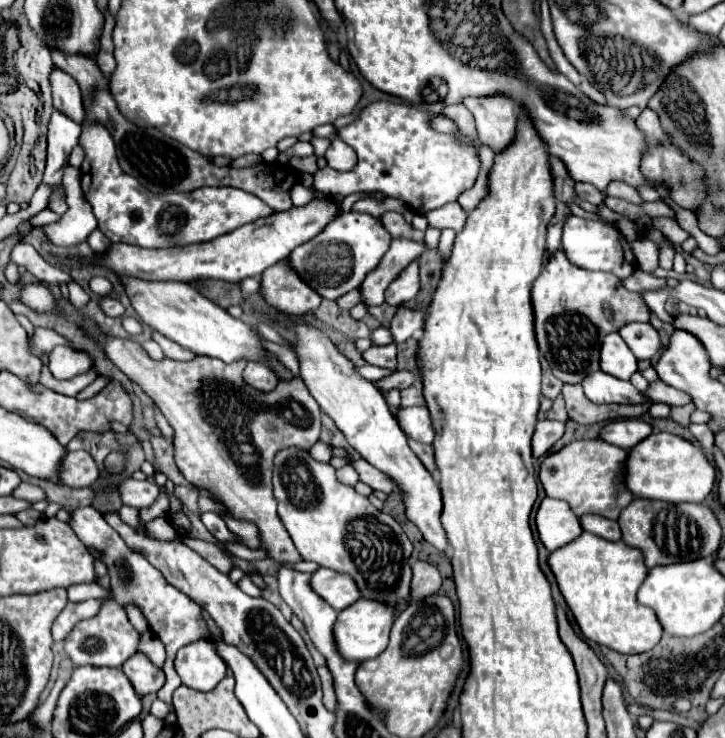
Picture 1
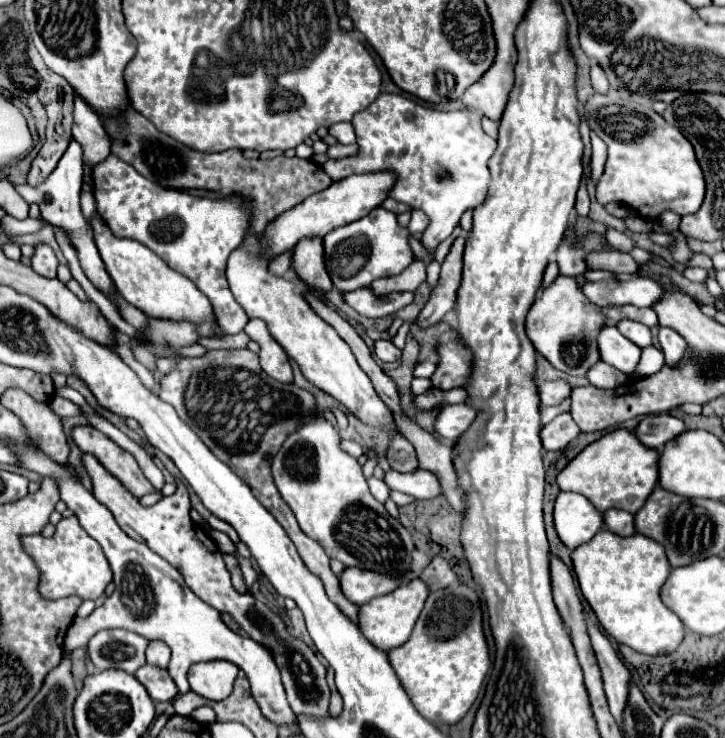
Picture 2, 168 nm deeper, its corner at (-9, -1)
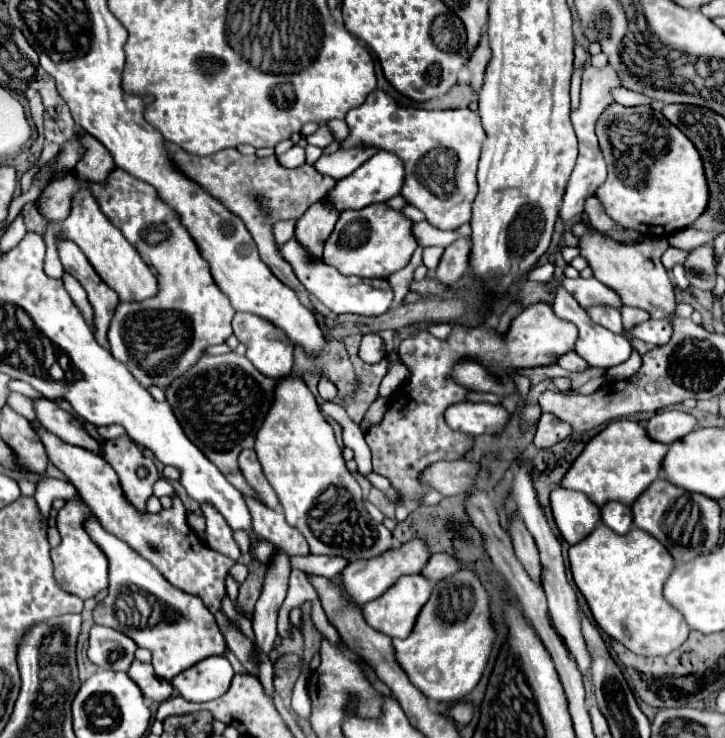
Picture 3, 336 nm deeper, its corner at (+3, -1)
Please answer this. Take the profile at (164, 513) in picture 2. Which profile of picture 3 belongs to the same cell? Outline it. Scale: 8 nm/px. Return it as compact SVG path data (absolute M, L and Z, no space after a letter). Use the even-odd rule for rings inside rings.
M36 429L40 433L40 439L44 441L48 459L68 477L68 481L78 489L84 503L90 507L90 511L98 517L102 527L110 533L114 533L118 539L126 541L136 549L144 559L150 559L160 573L172 581L178 589L200 597L204 605L216 613L222 605L222 599L226 597L226 575L228 569L234 565L228 561L228 557L220 557L220 553L208 549L202 539L188 527L186 523L186 509L180 501L180 497L172 497L172 507L162 509L160 513L148 513L138 511L126 497L120 487L120 479L116 471L98 455L60 441L56 435L48 433L46 429Z

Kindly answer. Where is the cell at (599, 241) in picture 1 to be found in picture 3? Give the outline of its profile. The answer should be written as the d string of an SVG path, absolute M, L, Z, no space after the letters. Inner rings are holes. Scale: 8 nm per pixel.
M536 267L536 269L532 269L530 273L528 273L528 277L530 279L534 279L534 281L548 281L550 277L554 275L554 267Z

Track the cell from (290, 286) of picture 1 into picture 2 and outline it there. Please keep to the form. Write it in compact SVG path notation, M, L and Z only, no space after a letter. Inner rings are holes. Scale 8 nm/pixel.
M304 237L304 241L298 241L298 245L294 247L292 269L296 271L302 283L316 291L328 293L332 289L332 281L328 277L328 271L324 269L322 247L322 237Z

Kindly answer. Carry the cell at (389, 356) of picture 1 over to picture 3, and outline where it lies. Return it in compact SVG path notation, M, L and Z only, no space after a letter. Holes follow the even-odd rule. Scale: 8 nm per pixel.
M368 333L368 335L362 337L360 353L358 355L360 355L360 359L364 363L374 365L374 363L380 363L386 357L386 347L384 347L384 343L382 343L382 339L378 335Z

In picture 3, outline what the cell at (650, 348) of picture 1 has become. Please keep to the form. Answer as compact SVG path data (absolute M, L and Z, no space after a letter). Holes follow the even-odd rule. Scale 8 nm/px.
M596 307L596 309L586 309L588 315L592 315L592 321L596 321L598 325L622 335L624 327L622 327L622 319L620 319L620 311L618 309L606 309L606 307Z

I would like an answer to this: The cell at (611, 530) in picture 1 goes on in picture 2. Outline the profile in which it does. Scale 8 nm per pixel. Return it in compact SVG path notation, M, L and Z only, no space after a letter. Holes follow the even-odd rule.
M608 509L604 513L604 525L612 533L616 533L620 537L630 537L630 535L636 533L636 529L634 529L634 515L624 511L624 509Z

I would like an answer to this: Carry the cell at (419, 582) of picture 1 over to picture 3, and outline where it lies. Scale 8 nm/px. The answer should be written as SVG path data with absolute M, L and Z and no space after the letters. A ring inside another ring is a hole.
M434 553L420 573L430 579L430 583L436 583L444 577L450 577L454 571L458 571L458 561L454 557L448 557L446 553Z

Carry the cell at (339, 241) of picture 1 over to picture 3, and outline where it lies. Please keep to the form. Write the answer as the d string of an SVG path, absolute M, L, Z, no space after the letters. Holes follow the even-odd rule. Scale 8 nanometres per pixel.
M376 203L368 205L366 209L346 211L340 215L334 231L324 243L322 261L330 267L336 267L342 275L388 279L392 273L408 265L416 245L418 243L412 235L412 221L406 219L400 211L390 209L386 203Z

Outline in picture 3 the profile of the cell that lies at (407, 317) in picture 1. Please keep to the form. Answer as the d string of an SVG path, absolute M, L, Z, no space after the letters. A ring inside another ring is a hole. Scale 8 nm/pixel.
M460 237L452 245L448 245L436 269L436 279L446 287L454 285L468 269L468 253L470 253L468 239Z

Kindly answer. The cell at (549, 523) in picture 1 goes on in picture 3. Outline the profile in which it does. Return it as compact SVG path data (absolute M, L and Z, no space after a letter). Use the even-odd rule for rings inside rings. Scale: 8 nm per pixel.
M554 489L550 493L550 507L554 521L568 545L576 545L594 531L600 521L600 507L596 507L584 493Z

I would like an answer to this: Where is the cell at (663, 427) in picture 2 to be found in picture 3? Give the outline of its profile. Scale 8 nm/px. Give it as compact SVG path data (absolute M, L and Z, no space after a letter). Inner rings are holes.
M664 411L656 413L654 417L648 419L646 423L646 433L650 439L670 445L672 441L678 441L680 437L688 435L694 431L696 421L690 413L686 411Z

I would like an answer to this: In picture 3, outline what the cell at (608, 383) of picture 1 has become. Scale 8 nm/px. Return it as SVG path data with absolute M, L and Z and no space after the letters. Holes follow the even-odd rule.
M574 351L564 353L564 357L560 357L558 365L568 369L568 371L586 371L588 369L588 363L582 357L578 357L578 353L574 353Z

